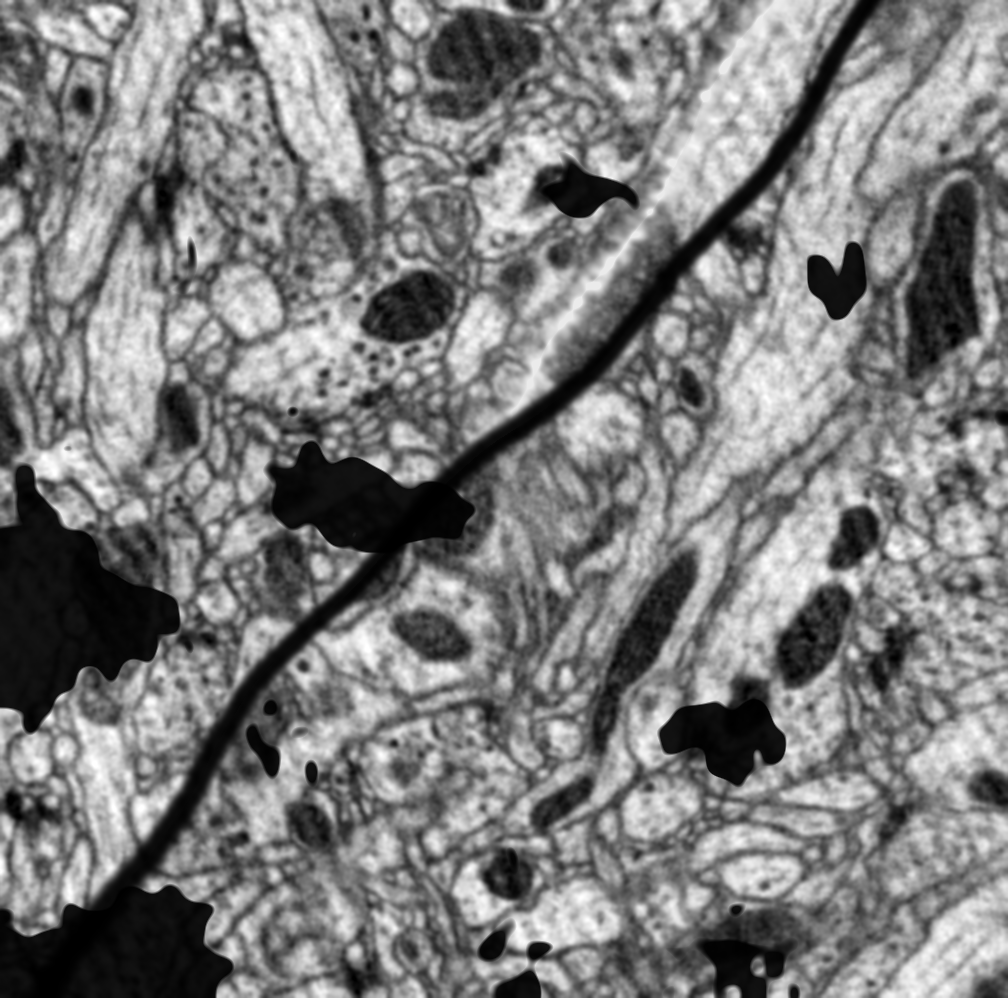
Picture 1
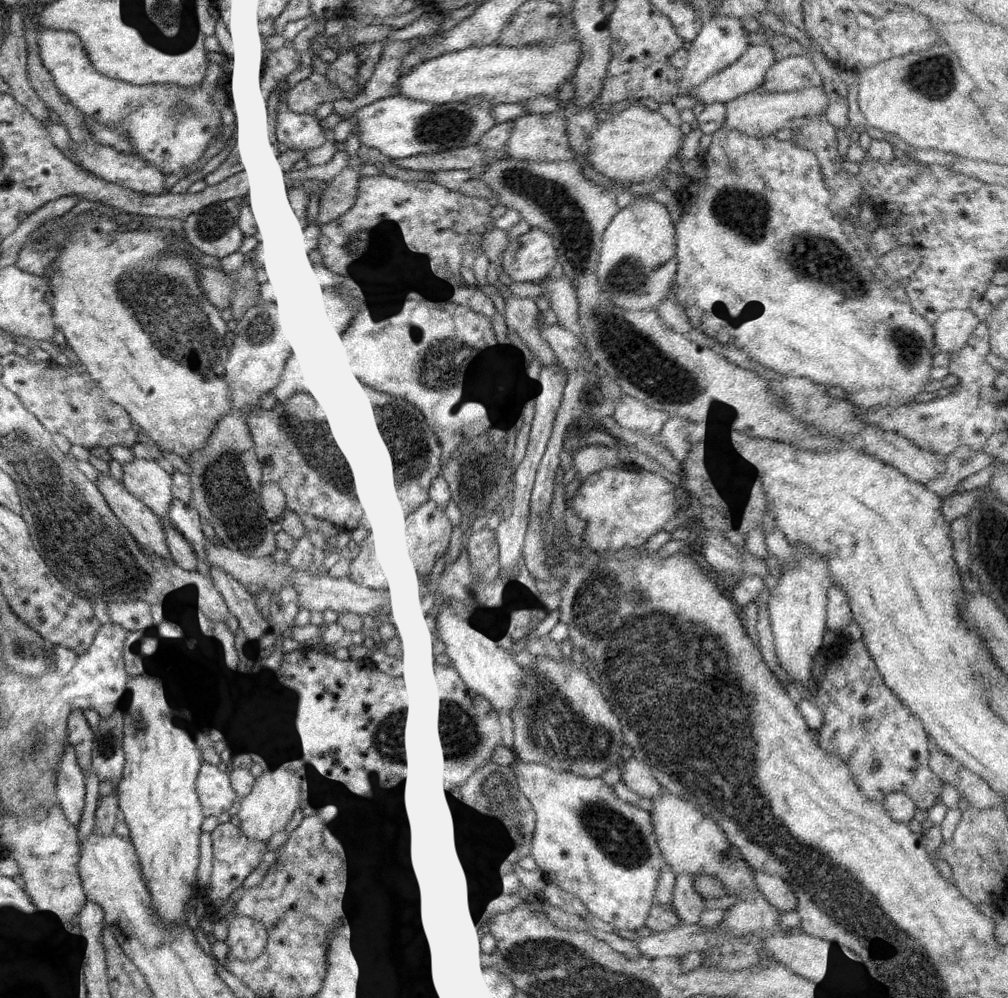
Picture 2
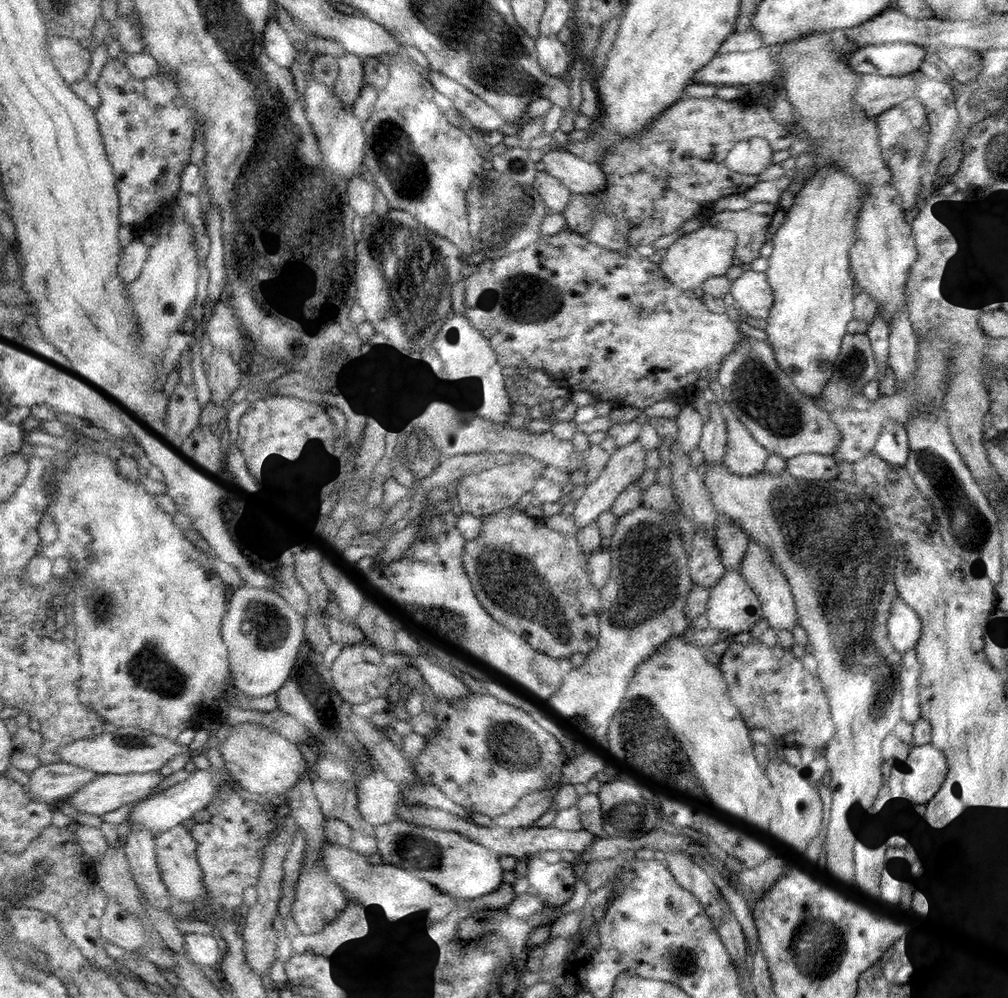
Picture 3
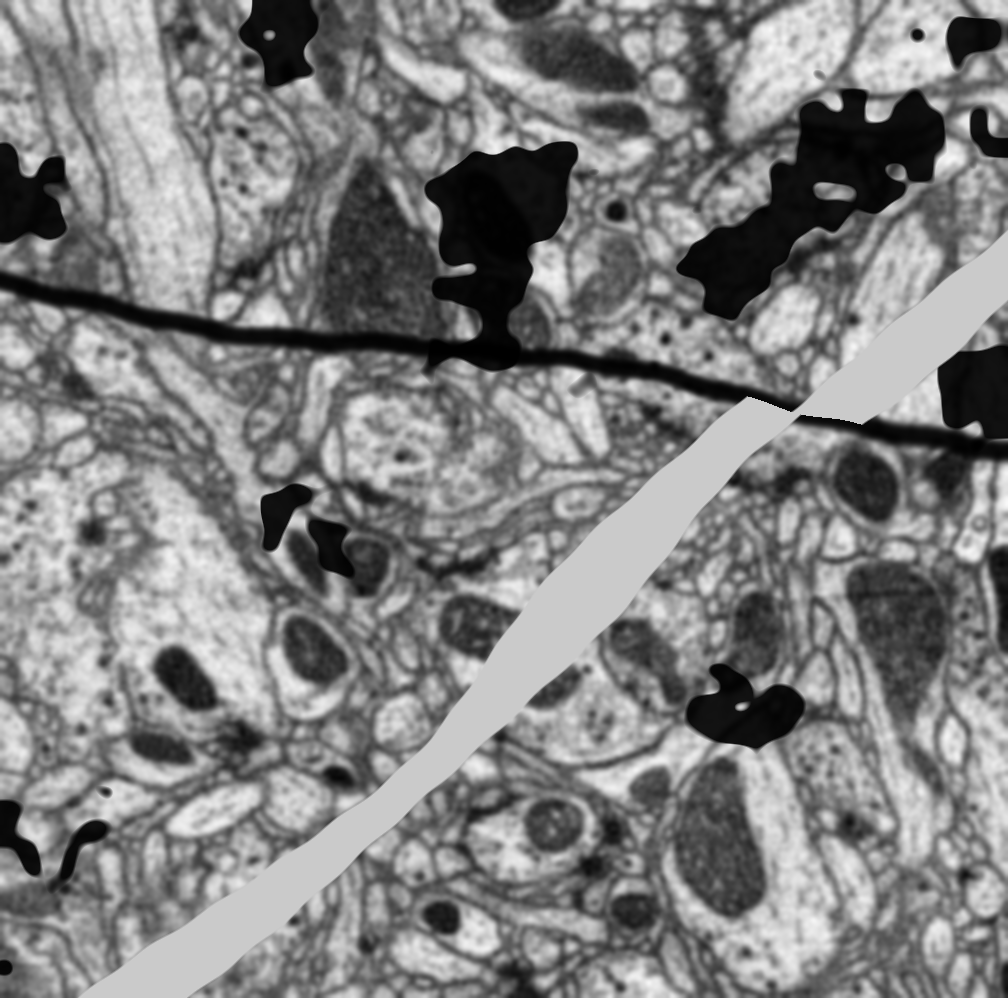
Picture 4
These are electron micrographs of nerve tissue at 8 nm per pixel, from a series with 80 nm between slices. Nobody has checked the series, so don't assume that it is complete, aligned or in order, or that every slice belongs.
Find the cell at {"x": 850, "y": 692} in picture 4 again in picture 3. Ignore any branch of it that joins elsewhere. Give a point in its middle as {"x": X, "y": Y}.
{"x": 757, "y": 567}

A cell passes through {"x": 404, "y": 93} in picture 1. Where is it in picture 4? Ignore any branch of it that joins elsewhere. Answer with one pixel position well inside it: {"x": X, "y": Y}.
{"x": 670, "y": 86}

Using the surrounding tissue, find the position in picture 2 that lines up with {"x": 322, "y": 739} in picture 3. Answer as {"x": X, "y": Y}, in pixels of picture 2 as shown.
{"x": 560, "y": 183}

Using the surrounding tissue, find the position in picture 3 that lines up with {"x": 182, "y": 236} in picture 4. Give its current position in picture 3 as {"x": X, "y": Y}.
{"x": 77, "y": 195}

